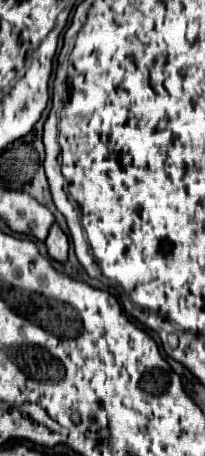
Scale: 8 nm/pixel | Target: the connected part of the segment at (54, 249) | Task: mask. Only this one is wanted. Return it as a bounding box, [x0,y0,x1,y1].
[46,224,68,264]

